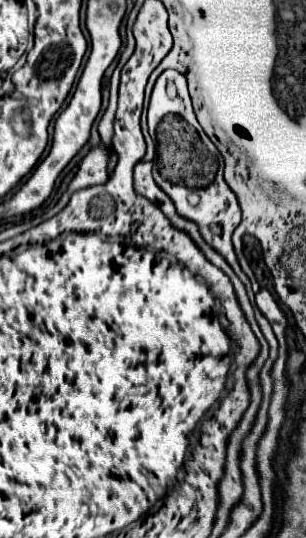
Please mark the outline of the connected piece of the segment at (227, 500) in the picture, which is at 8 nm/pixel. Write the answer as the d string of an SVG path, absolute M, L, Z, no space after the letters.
M258 379L248 381L248 391L250 391L250 405L244 411L242 419L238 421L236 429L230 433L228 443L226 443L226 465L224 465L224 475L218 483L218 507L216 515L220 513L230 513L232 505L236 505L242 497L242 483L240 483L240 469L238 469L238 457L240 457L240 443L246 437L246 433L252 427L252 421L256 417L258 405L260 405L260 385Z

